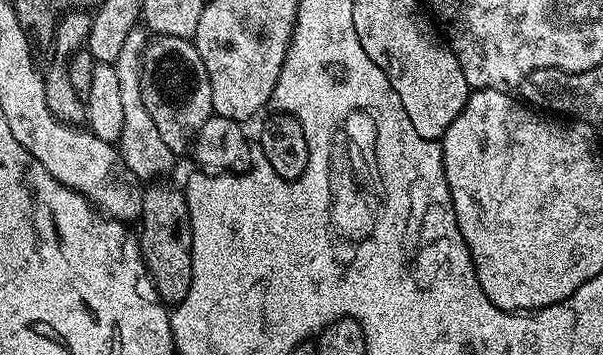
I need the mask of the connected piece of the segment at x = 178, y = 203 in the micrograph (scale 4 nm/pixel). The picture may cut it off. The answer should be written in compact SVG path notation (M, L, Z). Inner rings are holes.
M153 181L144 188L141 196L141 214L139 224L139 242L141 245L141 256L145 262L145 270L148 271L156 298L166 305L176 305L187 297L187 289L191 289L191 221L187 213L187 201L184 190L180 186L172 187L169 181Z

